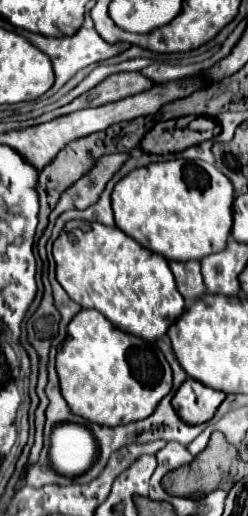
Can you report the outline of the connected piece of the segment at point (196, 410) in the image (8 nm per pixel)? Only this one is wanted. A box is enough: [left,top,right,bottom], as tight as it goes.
[171,378,225,424]

